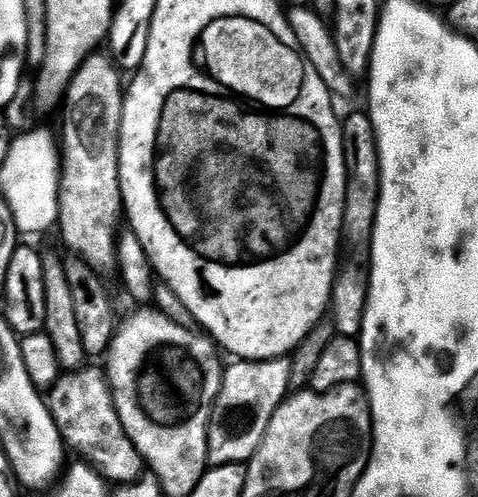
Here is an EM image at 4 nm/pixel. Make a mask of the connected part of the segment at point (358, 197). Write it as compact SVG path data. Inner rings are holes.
M367 111L352 112L343 117L340 129L344 143L344 161L346 162L346 202L340 231L340 255L336 266L336 277L332 283L332 303L330 321L335 331L342 336L359 337L364 325L364 311L368 305L368 280L372 277L372 239L380 201L380 151L376 145L376 131Z

